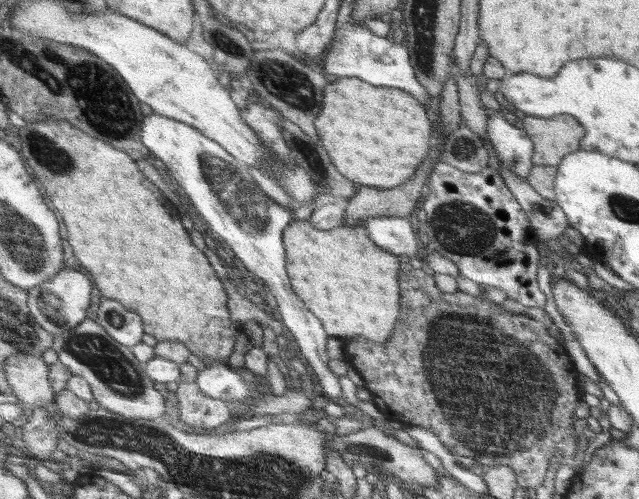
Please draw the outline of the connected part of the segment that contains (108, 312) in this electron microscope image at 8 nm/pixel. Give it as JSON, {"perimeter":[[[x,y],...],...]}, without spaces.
{"perimeter":[[[102,298],[97,310],[97,324],[123,346],[130,348],[141,342],[144,324],[139,315],[121,301]]]}

